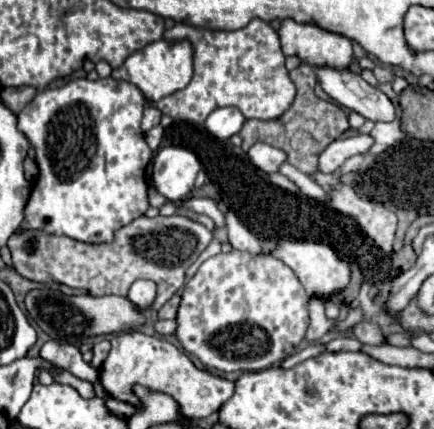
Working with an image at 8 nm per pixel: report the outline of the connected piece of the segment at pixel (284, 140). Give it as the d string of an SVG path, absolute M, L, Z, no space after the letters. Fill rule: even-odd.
M301 64L291 72L291 80L297 86L297 96L291 104L291 108L273 120L247 120L241 128L241 138L245 146L253 146L255 142L267 142L287 154L287 162L293 164L297 170L301 170L307 176L313 176L319 172L319 154L341 134L349 130L347 114L335 104L321 100L313 94L313 88L317 84L315 70L309 64Z

